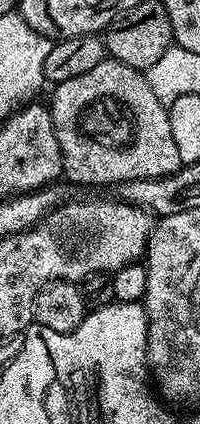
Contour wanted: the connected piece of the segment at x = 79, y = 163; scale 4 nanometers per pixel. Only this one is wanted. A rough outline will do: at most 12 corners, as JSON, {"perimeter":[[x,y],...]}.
{"perimeter":[[107,57],[53,88],[62,174],[82,187],[173,175],[147,76]]}

